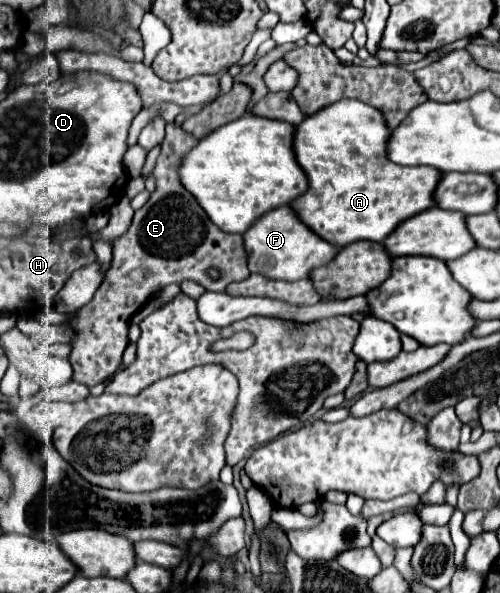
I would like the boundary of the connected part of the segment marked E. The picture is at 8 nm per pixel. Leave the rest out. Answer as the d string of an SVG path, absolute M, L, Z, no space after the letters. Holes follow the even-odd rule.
M176 123L166 125L166 137L154 167L156 191L150 195L146 205L134 213L130 229L114 243L112 267L92 301L70 319L72 327L78 331L70 353L70 365L74 369L72 379L78 383L88 387L96 385L118 369L122 353L128 347L130 317L142 309L160 287L196 281L206 291L224 291L226 285L250 277L242 237L216 229L200 205L196 205L194 197L178 183L176 173L180 161L192 145L196 145L196 137L192 133L186 133ZM208 267L218 267L222 271L222 279L212 281L206 275Z

